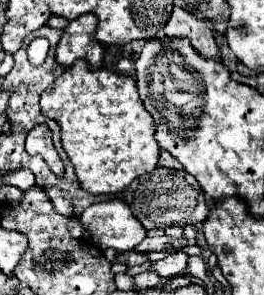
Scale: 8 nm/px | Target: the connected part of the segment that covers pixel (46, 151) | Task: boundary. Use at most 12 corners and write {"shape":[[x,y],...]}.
{"shape":[[36,125],[26,137],[26,151],[40,155],[58,177],[64,175],[52,131]]}

